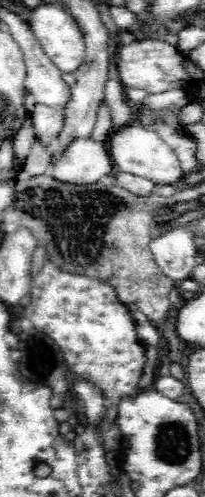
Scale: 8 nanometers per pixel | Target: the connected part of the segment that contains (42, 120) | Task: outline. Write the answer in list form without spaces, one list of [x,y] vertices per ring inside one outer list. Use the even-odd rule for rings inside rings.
[[[38,103],[34,105],[34,111],[27,112],[27,115],[32,118],[33,131],[45,147],[48,147],[54,141],[54,137],[58,137],[59,131],[62,131],[65,121],[63,107]]]

